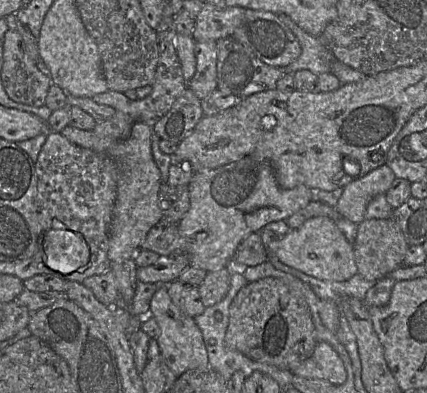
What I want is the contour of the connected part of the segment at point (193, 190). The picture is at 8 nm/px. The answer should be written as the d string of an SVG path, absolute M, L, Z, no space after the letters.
M251 156L193 173L188 190L190 207L177 223L178 239L174 253L185 253L189 258L190 266L206 272L226 268L242 240L249 234L260 232L271 222L286 220L312 201L310 188L300 184L292 189L282 189L276 181L272 166L268 162L258 161Z

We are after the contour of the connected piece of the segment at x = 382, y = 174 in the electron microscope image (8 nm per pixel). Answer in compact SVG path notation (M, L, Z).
M386 164L356 178L342 188L335 209L346 219L360 224L365 220L367 205L378 194L385 194L396 179Z

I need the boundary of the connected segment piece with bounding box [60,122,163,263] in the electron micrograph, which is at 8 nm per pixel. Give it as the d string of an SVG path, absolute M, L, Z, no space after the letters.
M136 122L124 140L100 137L93 130L66 126L61 135L71 143L97 152L104 152L118 164L117 195L109 228L108 258L112 263L133 258L150 229L163 217L159 204L161 172L152 154L153 124Z

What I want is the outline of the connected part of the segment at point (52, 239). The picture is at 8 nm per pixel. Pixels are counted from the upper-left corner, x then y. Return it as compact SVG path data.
M51 229L41 240L45 264L54 271L70 274L85 267L90 260L90 249L81 234L67 229Z

